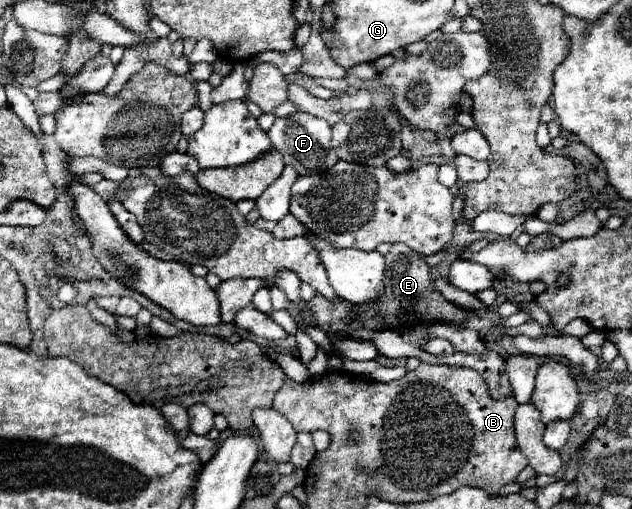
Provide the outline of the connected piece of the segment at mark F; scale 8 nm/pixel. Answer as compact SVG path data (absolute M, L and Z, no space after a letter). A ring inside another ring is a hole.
M302 111L292 113L288 117L278 117L268 131L270 141L282 153L284 163L292 165L298 171L298 175L318 175L336 165L338 155L334 155L334 149L330 145L330 137L332 137L330 133L332 127L324 119Z

